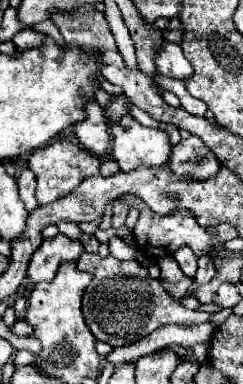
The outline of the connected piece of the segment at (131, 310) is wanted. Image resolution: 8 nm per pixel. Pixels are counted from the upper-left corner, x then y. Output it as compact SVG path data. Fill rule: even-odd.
M82 253L76 261L80 271L92 275L92 283L84 297L84 319L98 341L112 347L132 345L162 325L182 325L194 327L210 321L212 313L190 311L172 299L158 279L148 275L148 269L136 261L120 261L116 257L100 257L98 253Z

